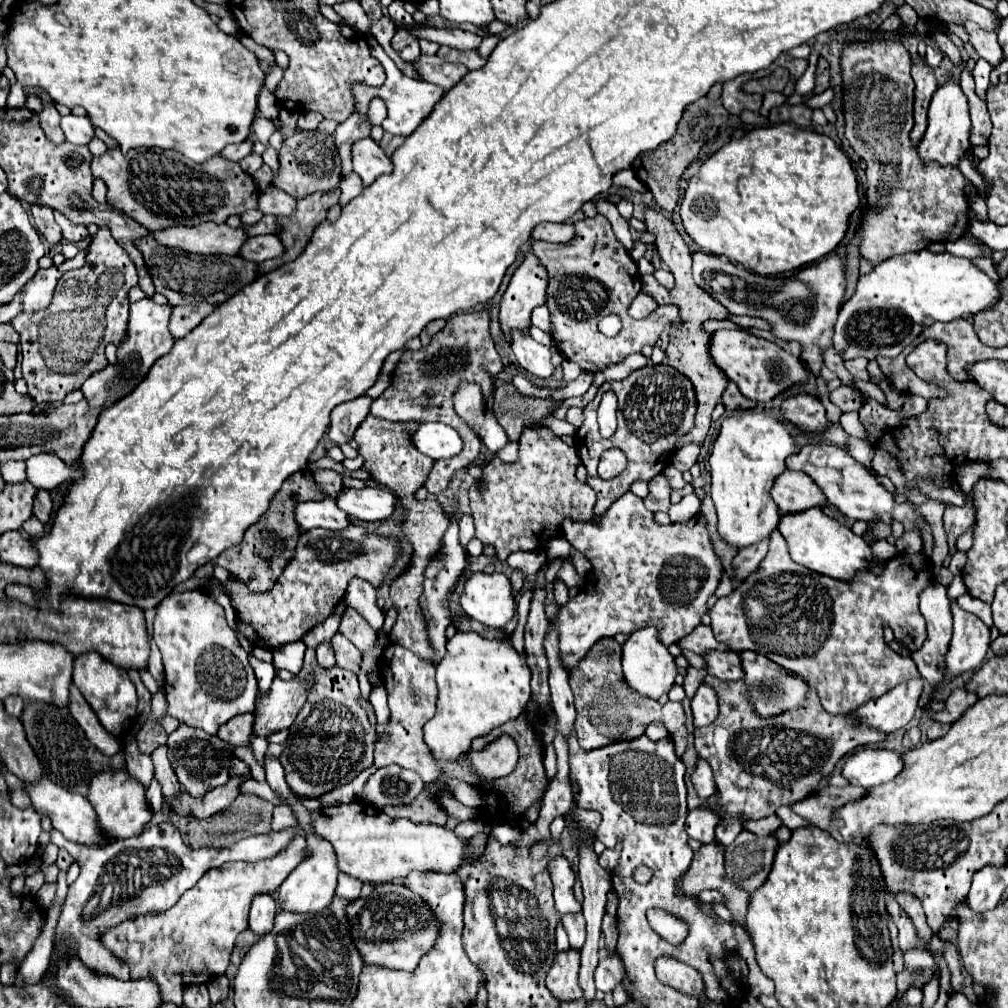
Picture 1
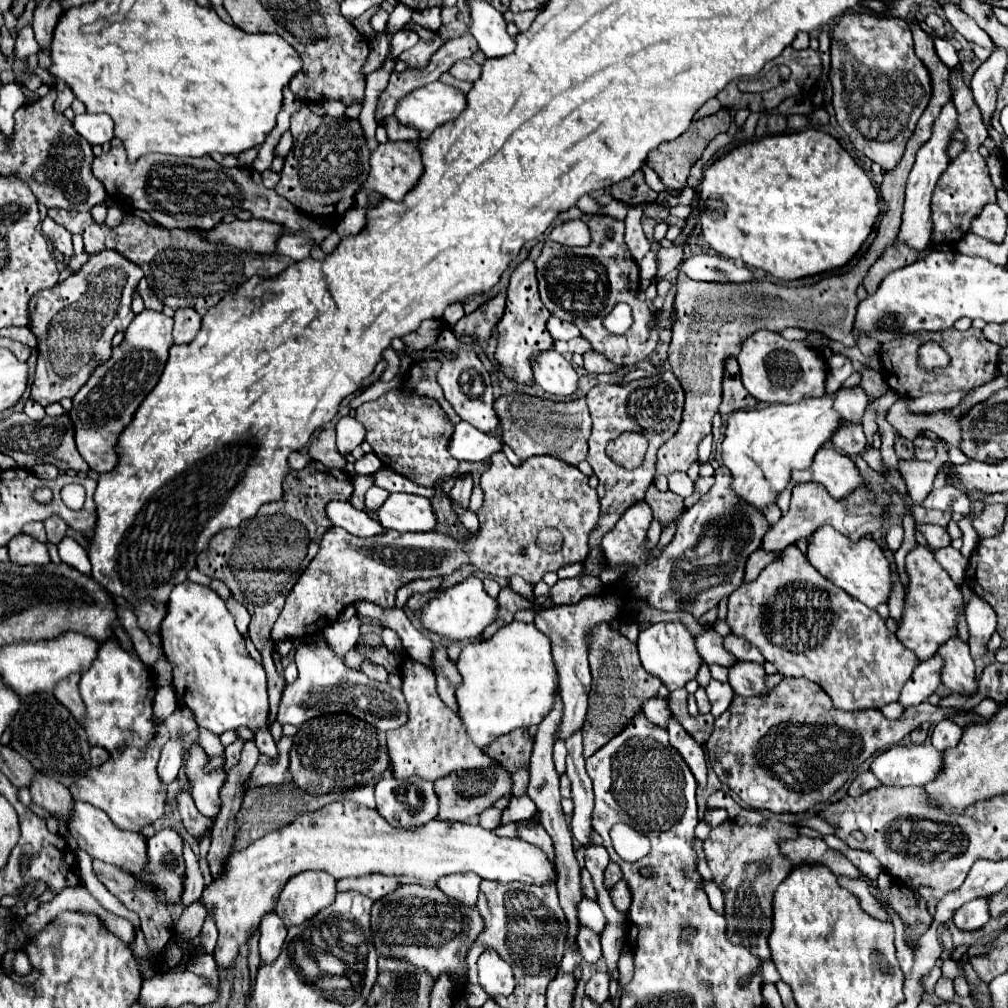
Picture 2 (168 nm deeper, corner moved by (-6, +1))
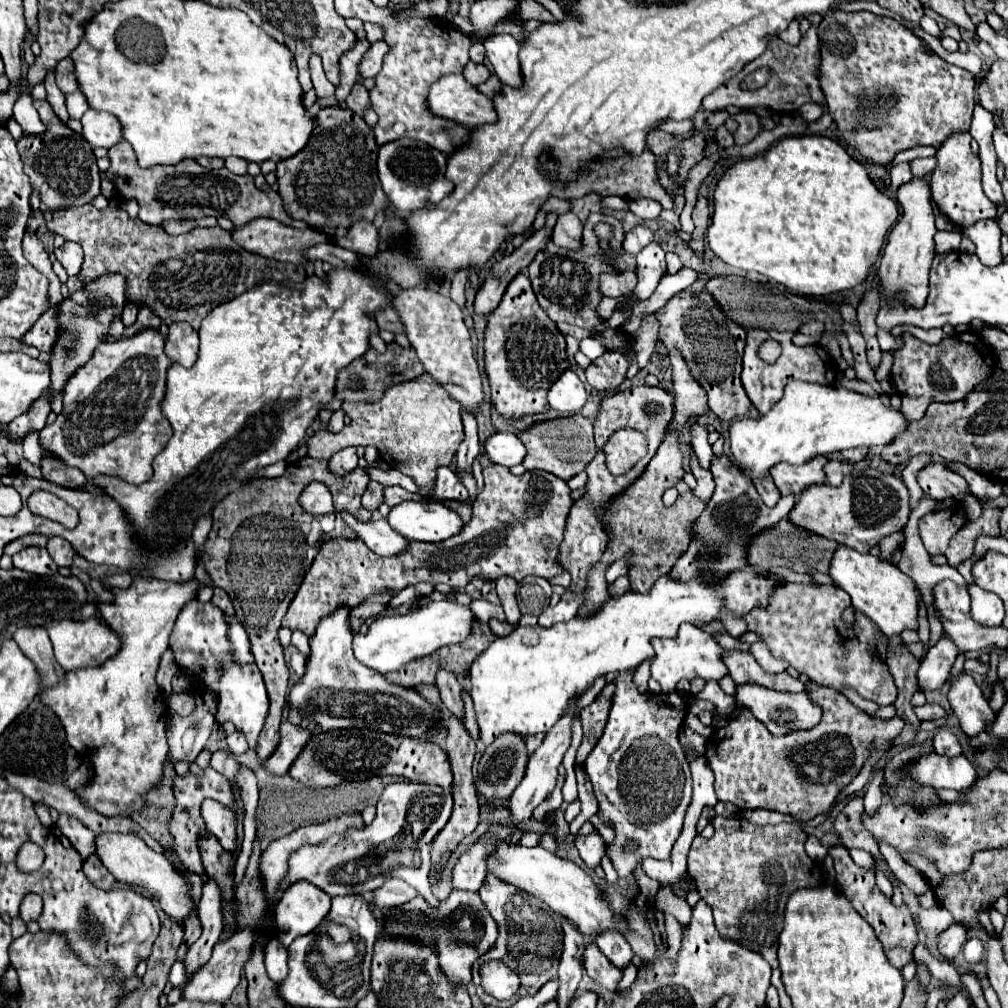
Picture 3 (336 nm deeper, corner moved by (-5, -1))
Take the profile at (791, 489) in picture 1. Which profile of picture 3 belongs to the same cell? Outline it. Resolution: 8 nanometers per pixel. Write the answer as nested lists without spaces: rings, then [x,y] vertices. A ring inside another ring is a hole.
[[[874,469],[862,471],[866,475],[846,475],[840,487],[806,487],[788,515],[790,521],[802,529],[810,529],[810,533],[818,533],[826,539],[844,543],[858,553],[868,553],[870,547],[874,547],[880,539],[904,529],[904,517],[908,519],[910,515],[906,485],[894,475],[884,475]]]

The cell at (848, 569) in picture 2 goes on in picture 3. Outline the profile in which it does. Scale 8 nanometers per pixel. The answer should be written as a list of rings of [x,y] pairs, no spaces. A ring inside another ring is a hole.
[[[838,545],[834,551],[834,561],[830,561],[828,575],[834,585],[844,589],[852,597],[852,605],[856,611],[868,615],[886,637],[898,635],[904,629],[918,627],[918,593],[914,581],[902,573],[894,563],[882,561],[870,553],[858,553],[846,545]]]

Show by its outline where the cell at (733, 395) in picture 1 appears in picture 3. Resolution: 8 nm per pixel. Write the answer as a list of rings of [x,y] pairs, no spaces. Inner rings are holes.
[[[682,291],[674,299],[670,299],[666,307],[658,309],[656,315],[660,321],[660,339],[664,341],[666,349],[680,349],[694,379],[698,379],[706,389],[712,413],[722,421],[744,417],[752,407],[752,401],[748,399],[740,383],[746,331],[722,313],[708,293],[690,295]]]

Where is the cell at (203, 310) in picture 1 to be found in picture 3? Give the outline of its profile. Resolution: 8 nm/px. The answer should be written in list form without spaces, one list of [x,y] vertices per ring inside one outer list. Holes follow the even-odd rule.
[[[186,323],[170,325],[166,339],[166,355],[184,367],[192,367],[198,357],[198,331]]]

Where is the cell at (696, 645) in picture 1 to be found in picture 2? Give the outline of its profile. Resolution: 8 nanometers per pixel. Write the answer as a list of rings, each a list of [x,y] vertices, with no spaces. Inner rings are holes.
[[[729,635],[725,637],[725,647],[727,651],[731,651],[739,661],[753,661],[759,665],[765,665],[765,657],[759,653],[759,649],[755,645],[751,645],[747,639],[737,637],[737,635]]]

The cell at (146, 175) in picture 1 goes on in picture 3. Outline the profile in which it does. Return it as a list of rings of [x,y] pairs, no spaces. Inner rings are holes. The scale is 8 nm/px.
[[[126,141],[108,149],[110,167],[104,177],[116,187],[116,193],[126,201],[136,199],[140,205],[140,219],[150,225],[162,225],[166,219],[202,219],[202,217],[228,217],[236,227],[246,225],[254,217],[272,217],[294,229],[308,229],[304,221],[290,219],[282,207],[276,191],[260,191],[252,175],[234,175],[224,169],[204,169],[194,159],[180,161],[178,165],[154,165],[148,169],[138,167],[132,147]]]

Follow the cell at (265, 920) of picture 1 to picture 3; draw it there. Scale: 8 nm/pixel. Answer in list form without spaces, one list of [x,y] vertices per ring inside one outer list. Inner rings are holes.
[[[268,939],[264,945],[264,963],[268,977],[276,983],[280,983],[288,975],[288,965],[286,965],[286,947],[276,939]]]

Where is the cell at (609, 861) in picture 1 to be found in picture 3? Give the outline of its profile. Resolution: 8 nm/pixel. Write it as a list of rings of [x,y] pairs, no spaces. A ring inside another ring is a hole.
[[[590,833],[588,837],[576,837],[576,847],[580,851],[582,861],[594,869],[600,865],[602,857],[606,855],[606,843],[598,833]]]

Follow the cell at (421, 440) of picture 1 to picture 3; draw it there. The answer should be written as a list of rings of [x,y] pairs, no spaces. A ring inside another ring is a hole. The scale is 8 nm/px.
[[[492,433],[484,443],[484,455],[490,463],[500,463],[506,467],[514,467],[522,463],[526,455],[526,447],[514,433]]]

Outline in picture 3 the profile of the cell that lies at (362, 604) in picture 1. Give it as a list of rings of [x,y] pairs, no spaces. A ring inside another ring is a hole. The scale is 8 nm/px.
[[[438,669],[436,673],[436,687],[440,691],[440,697],[444,701],[444,705],[448,707],[448,711],[456,717],[462,719],[464,715],[464,701],[462,701],[462,695],[460,695],[460,683],[456,681],[454,673],[446,671],[446,669]]]

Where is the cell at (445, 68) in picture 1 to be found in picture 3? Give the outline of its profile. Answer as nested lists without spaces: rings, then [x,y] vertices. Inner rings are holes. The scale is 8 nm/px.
[[[468,61],[468,63],[464,65],[462,75],[464,75],[464,77],[466,77],[466,81],[470,81],[472,85],[478,85],[478,83],[482,83],[482,81],[486,81],[486,79],[490,77],[490,71],[488,71],[482,63]]]

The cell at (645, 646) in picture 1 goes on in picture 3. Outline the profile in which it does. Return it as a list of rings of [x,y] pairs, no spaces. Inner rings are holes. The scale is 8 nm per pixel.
[[[682,623],[680,629],[678,629],[678,637],[652,641],[652,647],[654,647],[654,659],[650,661],[652,663],[650,675],[652,675],[652,679],[656,679],[662,685],[662,693],[664,695],[674,693],[676,683],[680,679],[702,677],[706,681],[710,681],[710,679],[718,681],[720,677],[726,675],[726,665],[720,659],[724,649],[714,641],[712,635],[704,633],[702,629],[694,627],[692,623]]]

